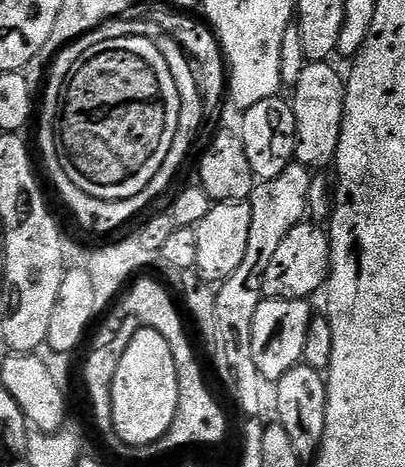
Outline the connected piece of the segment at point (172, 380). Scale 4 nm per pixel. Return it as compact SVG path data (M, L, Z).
M144 326L135 331L122 346L120 364L112 380L114 434L130 448L160 440L178 417L178 377L172 348L152 328Z

